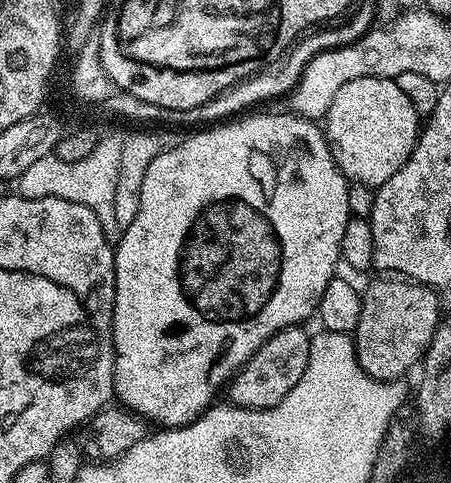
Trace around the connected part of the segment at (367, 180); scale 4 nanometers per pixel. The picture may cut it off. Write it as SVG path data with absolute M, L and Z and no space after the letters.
M373 76L372 78L356 78L345 86L340 86L336 98L332 98L332 106L326 111L324 117L324 131L326 140L330 143L330 153L336 162L336 166L347 181L356 184L366 184L377 190L412 154L412 150L418 144L420 135L420 114L400 90L397 79L388 76Z

